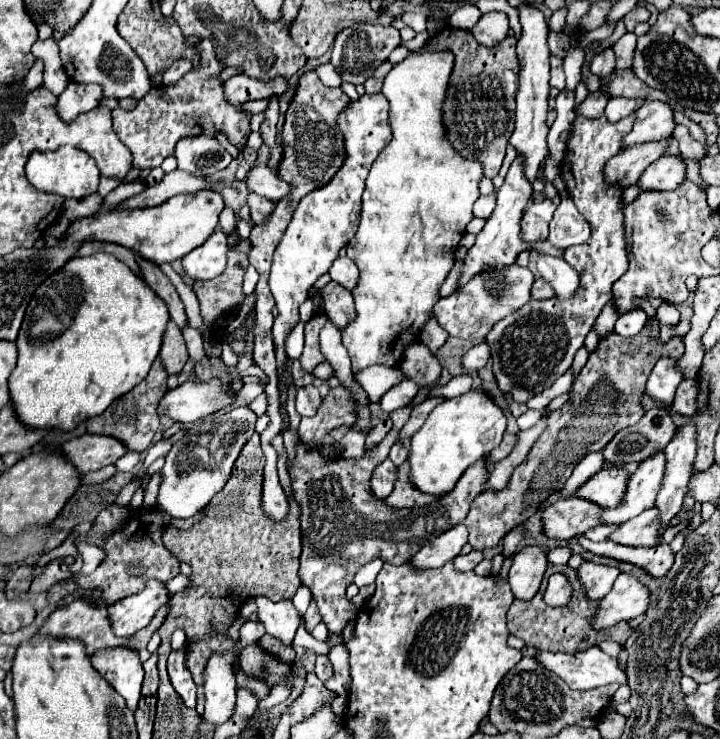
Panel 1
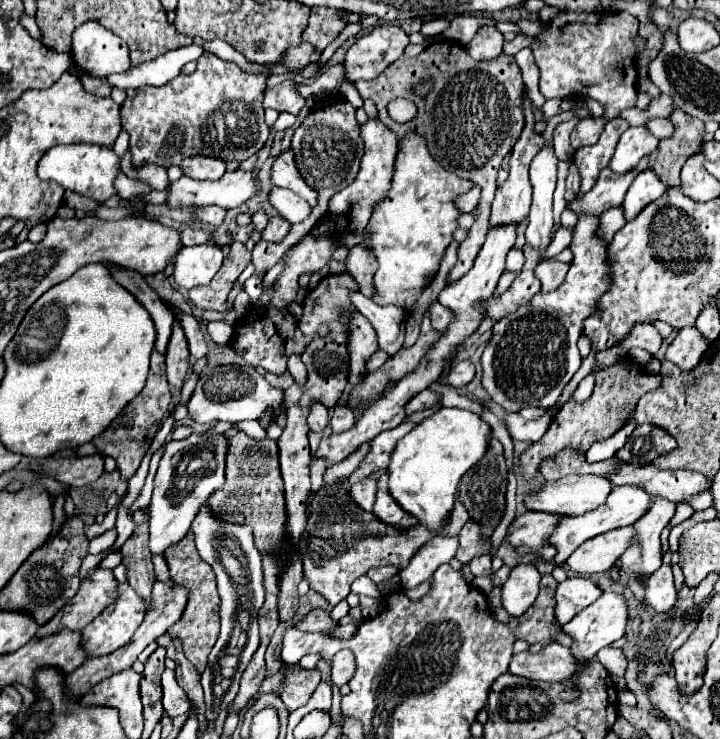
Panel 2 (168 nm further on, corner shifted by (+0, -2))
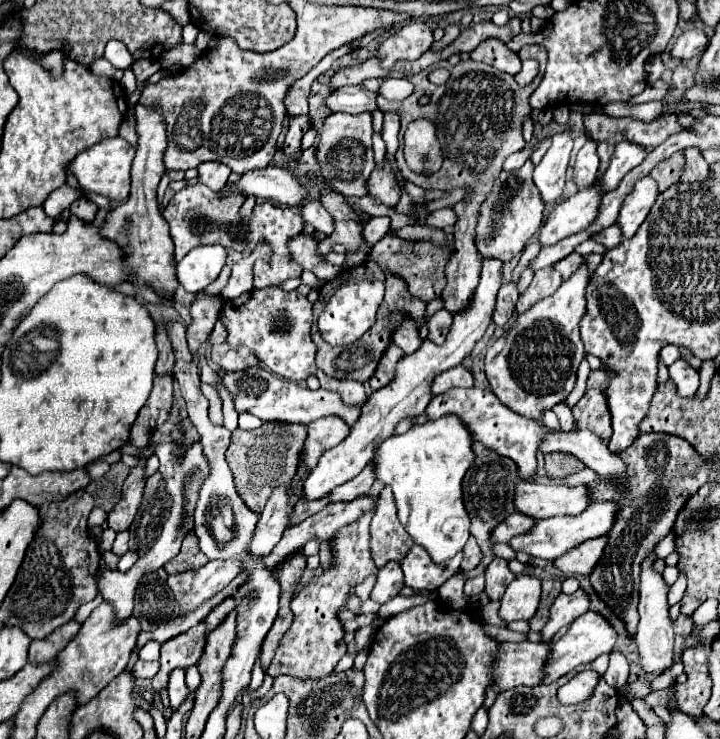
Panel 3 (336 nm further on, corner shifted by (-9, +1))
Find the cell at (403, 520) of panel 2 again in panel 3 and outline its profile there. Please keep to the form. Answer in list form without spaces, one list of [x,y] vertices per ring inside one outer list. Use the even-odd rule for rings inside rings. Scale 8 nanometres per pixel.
[[[389,486],[383,488],[377,500],[377,510],[371,520],[369,532],[371,532],[369,550],[377,568],[383,568],[385,562],[391,562],[391,560],[401,562],[403,554],[407,554],[407,550],[413,546],[411,536],[403,530],[397,518],[395,498]]]

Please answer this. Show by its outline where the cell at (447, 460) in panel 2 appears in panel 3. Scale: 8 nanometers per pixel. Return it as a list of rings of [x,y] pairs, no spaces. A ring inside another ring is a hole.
[[[445,416],[439,420],[431,420],[423,426],[413,426],[409,432],[401,436],[391,436],[375,448],[375,454],[371,458],[371,464],[375,468],[375,480],[383,482],[385,486],[393,488],[395,500],[397,500],[397,510],[399,510],[399,520],[413,538],[415,544],[423,546],[431,560],[435,564],[441,564],[449,558],[453,558],[461,548],[465,546],[469,538],[469,516],[463,506],[463,494],[461,494],[461,482],[469,466],[473,464],[473,450],[471,450],[471,434],[465,428],[465,424],[457,416]]]

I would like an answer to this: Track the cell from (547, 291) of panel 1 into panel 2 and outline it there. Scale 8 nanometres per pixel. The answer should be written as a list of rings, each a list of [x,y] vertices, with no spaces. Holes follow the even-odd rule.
[[[548,259],[548,261],[540,261],[534,275],[538,277],[538,281],[542,283],[542,289],[540,293],[550,293],[554,289],[558,289],[568,273],[568,267],[566,263],[560,263],[556,259]]]

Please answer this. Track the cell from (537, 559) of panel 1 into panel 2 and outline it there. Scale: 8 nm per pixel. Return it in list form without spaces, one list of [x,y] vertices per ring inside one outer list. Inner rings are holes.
[[[516,565],[502,585],[502,605],[510,615],[522,615],[538,595],[540,573],[534,565]]]

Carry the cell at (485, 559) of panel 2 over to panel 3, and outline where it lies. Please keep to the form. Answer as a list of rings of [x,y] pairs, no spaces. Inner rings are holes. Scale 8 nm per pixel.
[[[495,558],[485,572],[485,592],[491,600],[501,600],[505,588],[513,582],[515,574],[509,570],[507,560]]]

